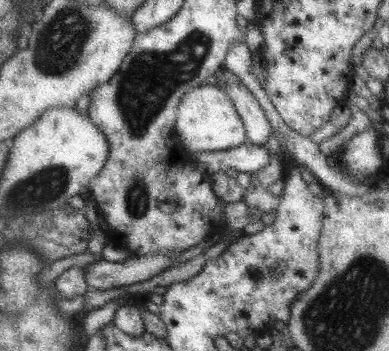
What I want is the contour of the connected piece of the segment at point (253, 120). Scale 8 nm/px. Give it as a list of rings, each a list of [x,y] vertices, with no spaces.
[[[222,66],[216,70],[217,86],[227,92],[233,100],[237,114],[245,125],[247,142],[257,146],[265,146],[274,132],[267,120],[267,115],[259,105],[255,95],[228,68]]]

